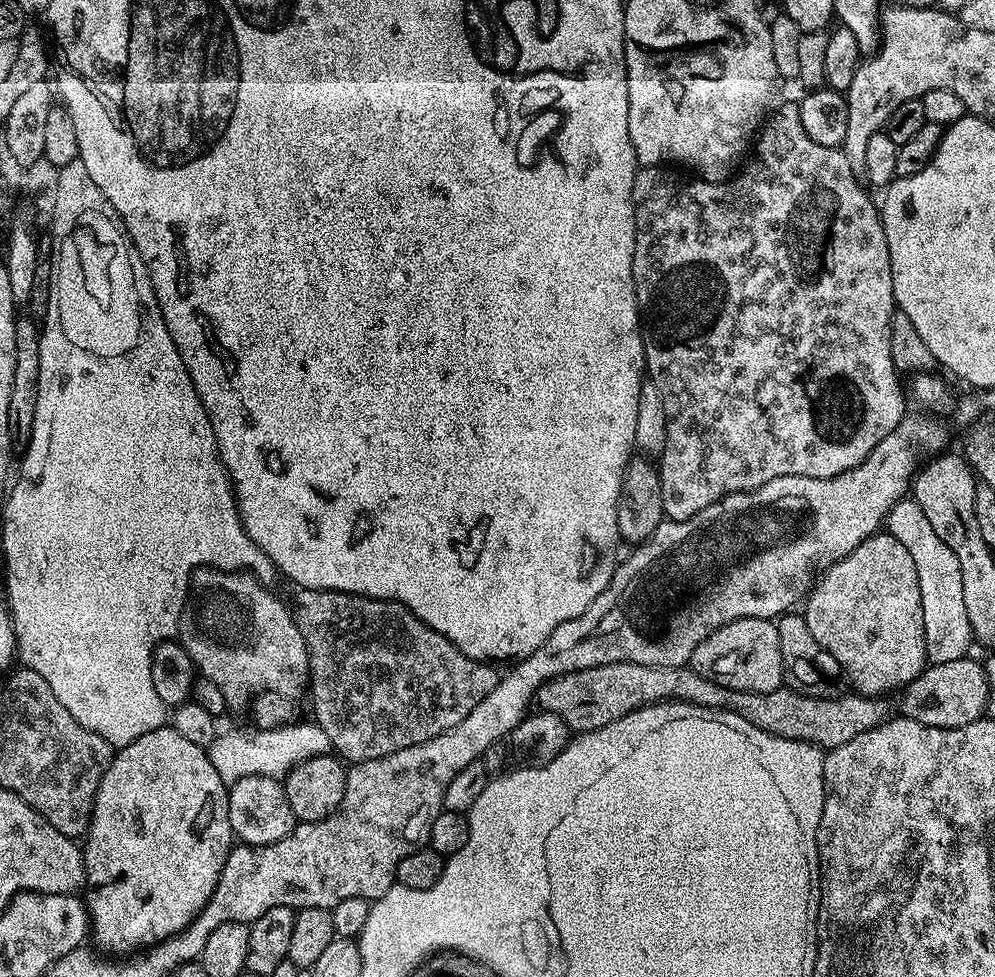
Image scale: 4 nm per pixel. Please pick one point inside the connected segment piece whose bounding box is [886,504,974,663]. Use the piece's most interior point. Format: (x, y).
(946, 626)

